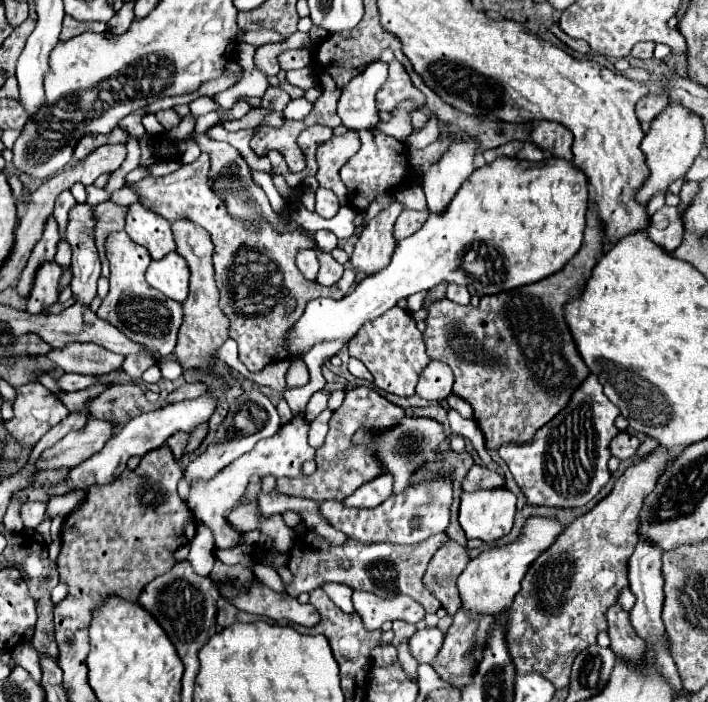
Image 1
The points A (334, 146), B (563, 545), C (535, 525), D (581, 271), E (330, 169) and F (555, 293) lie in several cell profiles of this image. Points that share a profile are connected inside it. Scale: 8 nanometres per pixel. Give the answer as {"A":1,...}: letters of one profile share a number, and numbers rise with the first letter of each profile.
{"A":1,"B":2,"C":3,"D":4,"E":1,"F":4}

